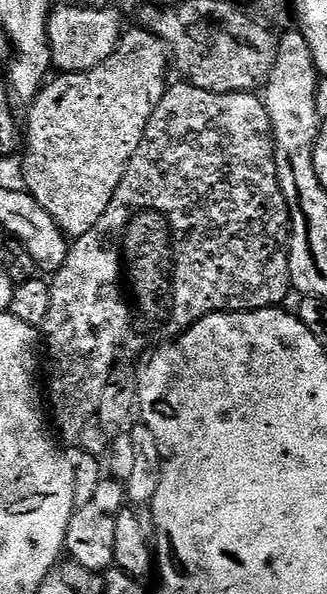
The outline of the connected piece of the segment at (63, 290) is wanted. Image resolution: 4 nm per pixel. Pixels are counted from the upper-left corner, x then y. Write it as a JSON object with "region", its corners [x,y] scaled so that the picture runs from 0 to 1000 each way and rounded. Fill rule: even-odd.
{"region":[[[581,141],[526,143],[511,160],[480,175],[456,209],[443,215],[443,229],[391,276],[382,296],[309,370],[269,392],[226,402],[211,421],[211,433],[165,463],[153,476],[159,515],[125,551],[128,567],[144,576],[144,596],[156,601],[156,645],[138,650],[150,665],[150,690],[168,695],[162,717],[177,736],[196,746],[239,746],[266,717],[303,695],[312,660],[324,643],[346,626],[361,589],[373,581],[413,571],[446,579],[508,579],[550,569],[581,549],[602,545],[642,529],[728,525],[734,522],[823,522],[853,519],[887,495],[896,495],[890,478],[890,345],[878,340],[872,323],[859,316],[859,303],[847,293],[841,268],[841,231],[823,202],[817,177],[789,157],[749,158],[654,158]]]}

